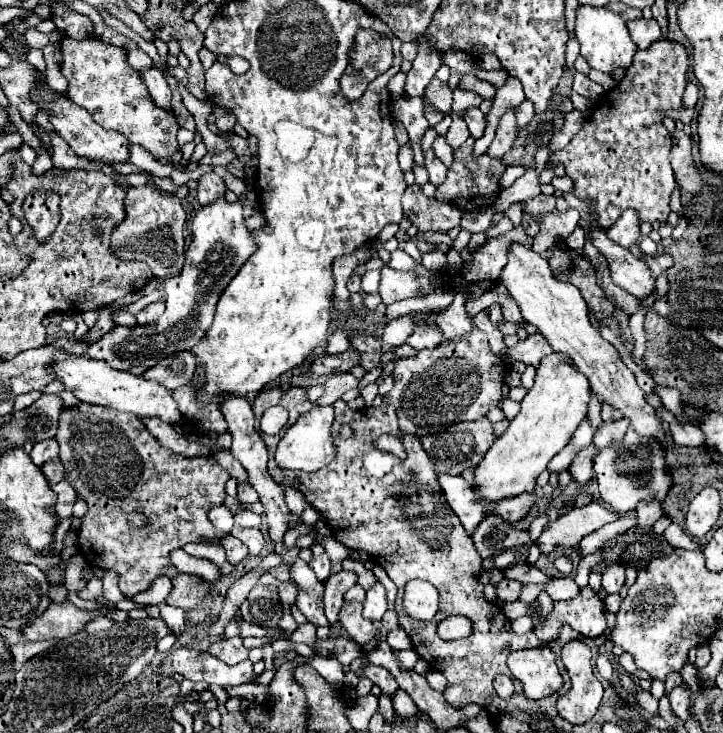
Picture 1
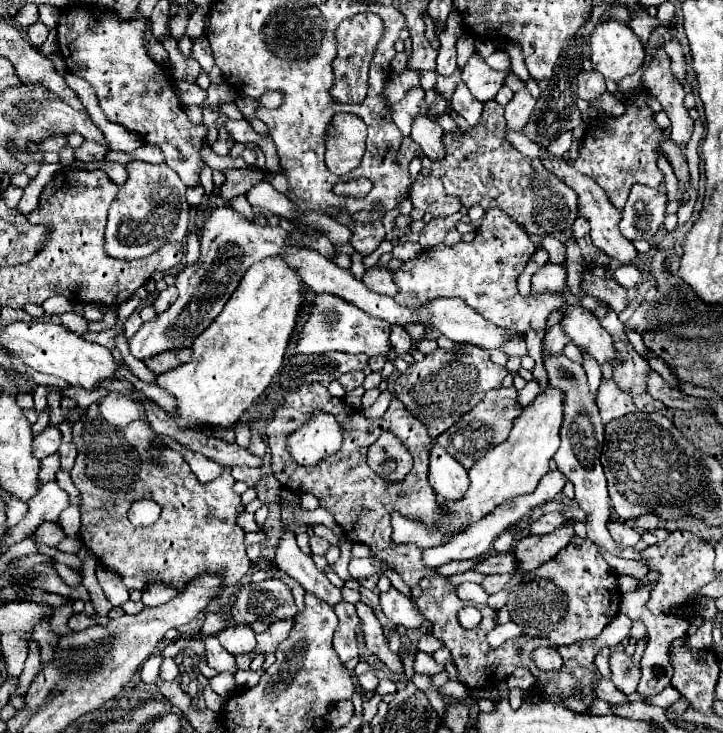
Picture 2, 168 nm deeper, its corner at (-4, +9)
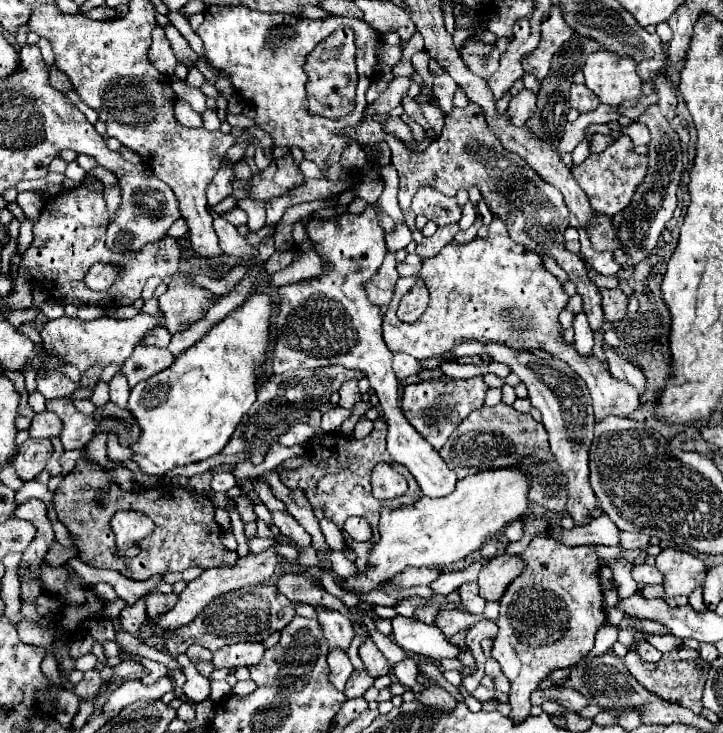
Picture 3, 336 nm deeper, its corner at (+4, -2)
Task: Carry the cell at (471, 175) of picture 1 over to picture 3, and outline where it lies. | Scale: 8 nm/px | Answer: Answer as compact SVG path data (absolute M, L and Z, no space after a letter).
M470 104L466 108L454 108L450 114L446 114L444 130L438 140L434 140L426 150L408 150L398 138L386 134L384 138L392 150L392 164L398 170L400 176L400 192L398 202L402 212L408 210L412 196L420 186L432 186L444 196L456 196L460 188L476 186L488 208L508 224L508 234L516 244L524 244L526 248L532 248L538 256L552 256L564 272L570 276L570 280L578 286L576 294L582 296L582 310L588 316L590 328L594 332L602 330L604 324L604 312L600 304L600 292L590 282L586 268L580 260L580 256L572 254L564 244L564 230L570 222L570 212L560 196L560 192L544 182L532 168L516 154L508 152L496 134L488 130L488 122L484 120L482 108L476 104Z

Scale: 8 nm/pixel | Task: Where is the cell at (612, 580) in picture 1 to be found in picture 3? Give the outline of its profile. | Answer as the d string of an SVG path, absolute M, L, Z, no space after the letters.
M600 514L598 518L594 518L586 526L574 526L570 530L562 528L560 524L554 524L554 526L548 528L548 536L552 540L558 540L558 542L566 544L566 546L618 546L618 542L620 542L618 534L620 532L618 532L616 524L606 514Z

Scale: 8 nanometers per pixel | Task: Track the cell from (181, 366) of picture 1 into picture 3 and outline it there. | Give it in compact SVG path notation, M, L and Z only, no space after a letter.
M138 346L132 352L132 356L122 364L120 372L128 378L130 388L134 388L138 382L148 380L150 376L172 366L172 362L174 362L174 356L166 348Z

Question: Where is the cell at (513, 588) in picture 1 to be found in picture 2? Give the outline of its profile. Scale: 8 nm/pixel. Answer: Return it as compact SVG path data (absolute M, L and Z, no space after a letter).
M486 575L480 585L486 593L498 593L510 579L512 579L510 575Z

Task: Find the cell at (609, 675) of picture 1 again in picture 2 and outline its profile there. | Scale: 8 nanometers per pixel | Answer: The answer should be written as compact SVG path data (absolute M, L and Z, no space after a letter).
M600 675L600 679L598 679L598 683L594 683L594 687L592 687L592 689L594 689L596 697L598 697L598 699L602 699L602 701L616 703L616 705L628 703L626 695L622 695L620 691L616 691L616 687L612 685L612 681L610 681L610 679L604 679L602 675Z

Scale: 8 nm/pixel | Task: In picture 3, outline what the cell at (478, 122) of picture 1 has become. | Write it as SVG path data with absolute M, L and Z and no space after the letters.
M442 74L442 76L434 76L434 82L432 82L432 88L434 88L434 96L438 98L438 104L440 104L440 110L444 114L452 112L454 104L454 92L458 90L456 88L456 82L448 76L448 74Z

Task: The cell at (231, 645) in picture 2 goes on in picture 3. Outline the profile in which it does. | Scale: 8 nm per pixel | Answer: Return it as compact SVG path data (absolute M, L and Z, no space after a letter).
M238 642L222 646L214 652L214 666L216 668L230 668L230 666L252 666L258 664L264 656L264 646L258 642Z

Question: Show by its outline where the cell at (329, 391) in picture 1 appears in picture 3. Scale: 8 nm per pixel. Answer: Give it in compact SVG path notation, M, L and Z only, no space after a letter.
M350 380L350 382L346 382L340 390L338 390L338 394L340 394L340 406L342 408L352 408L358 400L360 400L360 392L358 392L358 382L356 380Z

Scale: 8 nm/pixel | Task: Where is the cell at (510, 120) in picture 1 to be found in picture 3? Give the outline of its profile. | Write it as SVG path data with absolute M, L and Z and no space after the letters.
M524 88L524 90L518 92L518 96L514 96L510 100L506 114L512 120L512 124L520 128L534 114L534 110L536 110L536 94Z

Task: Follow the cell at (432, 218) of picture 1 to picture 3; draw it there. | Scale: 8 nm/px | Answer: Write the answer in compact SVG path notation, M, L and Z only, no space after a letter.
M428 186L420 188L414 194L410 208L412 208L414 214L426 216L428 220L434 220L438 226L458 222L460 216L462 216L456 198L448 198L448 196L436 192L434 188L428 188Z

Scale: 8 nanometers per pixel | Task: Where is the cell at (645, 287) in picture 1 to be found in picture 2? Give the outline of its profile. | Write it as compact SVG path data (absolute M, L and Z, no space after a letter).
M540 153L538 157L540 157L542 165L544 165L550 173L556 173L556 177L560 177L568 187L572 187L572 189L576 191L580 215L586 217L588 223L590 223L592 243L594 243L598 249L602 249L606 255L610 255L612 259L616 259L616 261L620 261L620 263L632 263L632 261L638 257L638 251L636 251L634 245L620 233L618 223L620 223L620 217L622 217L622 215L620 215L620 211L608 201L606 191L604 191L592 177L576 171L576 169L572 167L572 163L564 161L562 157L556 157L556 155L552 155L552 153Z

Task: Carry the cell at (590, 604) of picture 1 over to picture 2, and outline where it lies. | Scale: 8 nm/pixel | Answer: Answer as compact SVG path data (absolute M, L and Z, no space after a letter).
M580 537L570 543L548 563L526 573L520 583L510 589L506 609L510 619L528 637L550 637L554 645L572 645L594 639L618 615L622 591L616 573L604 561L598 547Z

